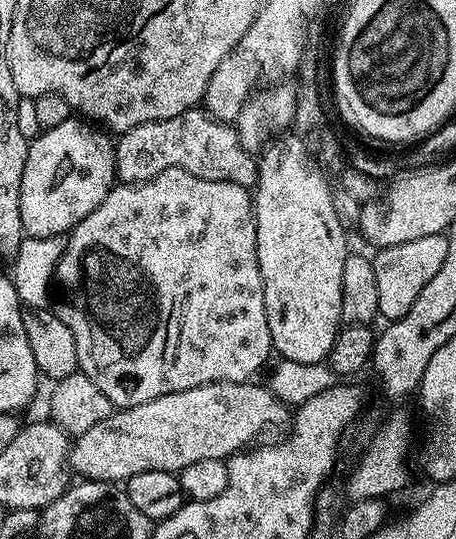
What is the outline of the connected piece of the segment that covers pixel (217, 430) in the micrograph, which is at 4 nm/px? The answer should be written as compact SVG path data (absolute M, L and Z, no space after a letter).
M254 381L209 383L176 393L168 393L164 397L156 397L140 405L115 410L114 414L109 415L97 425L92 425L92 429L88 429L71 442L69 470L86 481L118 485L136 477L136 473L152 473L153 471L181 473L195 461L212 461L213 459L225 461L231 455L247 450L255 441L266 437L261 435L266 435L269 431L278 431L282 426L283 430L291 422L291 408L276 398L269 386L257 387L256 384L257 382Z

